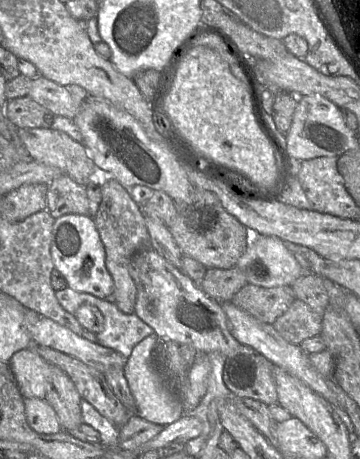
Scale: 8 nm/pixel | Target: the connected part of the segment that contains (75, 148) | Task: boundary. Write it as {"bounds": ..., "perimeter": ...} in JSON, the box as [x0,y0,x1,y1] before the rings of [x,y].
{"bounds":[18,128,108,186],"perimeter":[[[18,128],[18,135],[28,155],[36,162],[59,169],[63,175],[70,177],[81,186],[89,184],[102,185],[108,176],[106,172],[95,166],[83,143],[78,143],[66,133],[54,129]]]}

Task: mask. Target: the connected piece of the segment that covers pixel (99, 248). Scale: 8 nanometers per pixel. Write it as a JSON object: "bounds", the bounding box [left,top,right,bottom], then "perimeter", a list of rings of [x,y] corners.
{"bounds":[50,215,113,300],"perimeter":[[[64,215],[56,219],[51,233],[50,254],[53,270],[66,280],[68,288],[102,300],[112,296],[113,280],[106,269],[105,249],[92,217]]]}

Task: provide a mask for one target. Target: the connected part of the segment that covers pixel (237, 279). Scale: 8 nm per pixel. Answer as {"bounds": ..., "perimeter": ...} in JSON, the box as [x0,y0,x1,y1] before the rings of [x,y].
{"bounds":[200,267,246,302],"perimeter":[[[237,267],[231,269],[208,268],[200,288],[211,299],[218,302],[231,301],[246,284],[246,275]]]}

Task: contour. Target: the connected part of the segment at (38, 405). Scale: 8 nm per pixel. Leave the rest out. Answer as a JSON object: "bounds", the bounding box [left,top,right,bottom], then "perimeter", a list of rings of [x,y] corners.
{"bounds":[24,398,62,435],"perimeter":[[[24,398],[24,407],[27,423],[36,433],[50,435],[62,430],[55,410],[45,399]]]}

